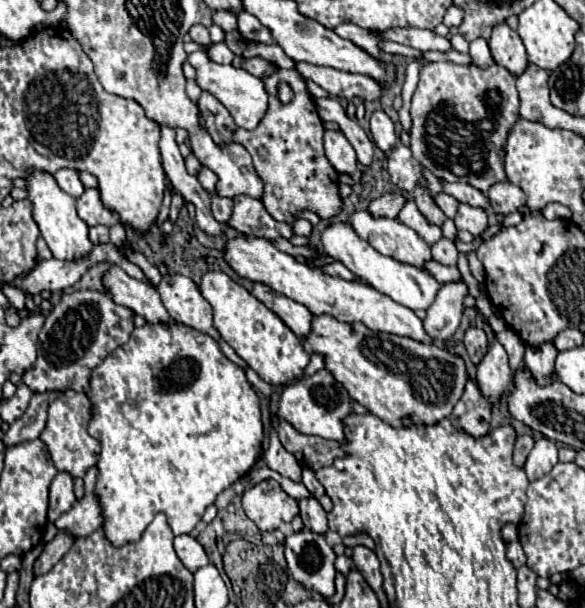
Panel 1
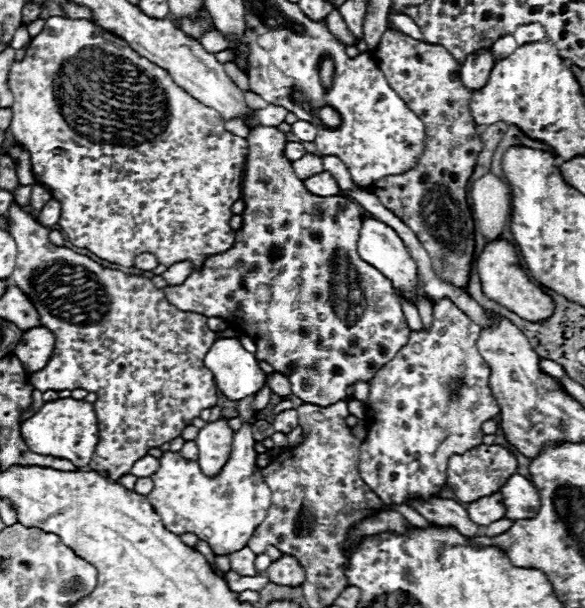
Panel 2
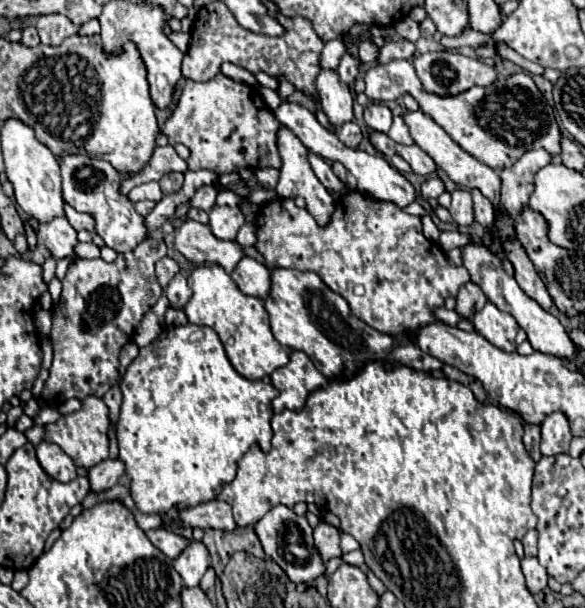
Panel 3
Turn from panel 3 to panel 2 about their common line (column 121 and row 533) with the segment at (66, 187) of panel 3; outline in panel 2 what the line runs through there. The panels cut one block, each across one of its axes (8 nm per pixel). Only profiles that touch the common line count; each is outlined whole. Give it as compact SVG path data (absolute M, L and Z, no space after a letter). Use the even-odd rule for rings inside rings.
M242 424L234 434L230 458L212 478L206 476L196 462L182 458L178 452L164 452L158 458L160 468L152 476L154 488L148 494L164 528L176 536L186 532L196 534L208 542L218 556L242 550L270 508L270 488L264 482L262 468L256 464L256 456L250 424Z

